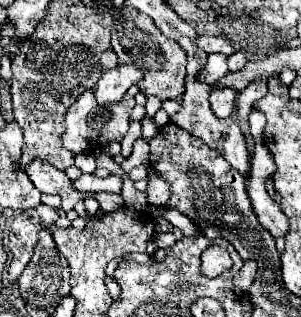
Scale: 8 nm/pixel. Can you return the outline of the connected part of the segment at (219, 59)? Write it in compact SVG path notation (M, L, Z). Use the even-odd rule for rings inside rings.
M214 53L207 57L207 63L203 70L197 74L199 82L207 82L207 84L215 84L219 78L229 73L227 66L227 57L224 54Z

